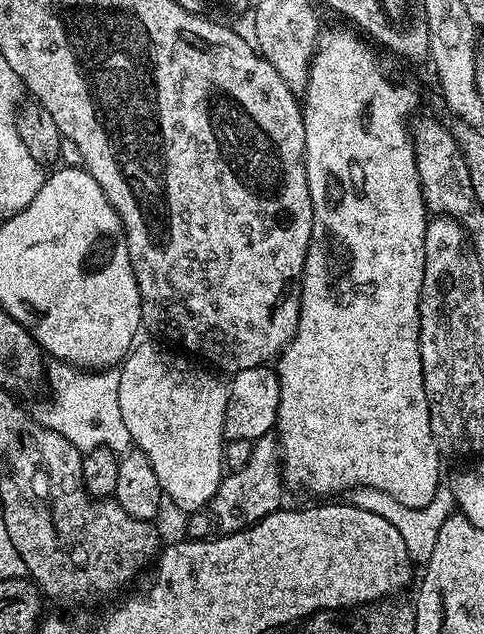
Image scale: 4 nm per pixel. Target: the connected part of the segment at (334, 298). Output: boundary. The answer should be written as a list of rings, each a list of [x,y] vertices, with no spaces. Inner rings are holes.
[[[324,29],[320,33],[319,41],[315,44],[315,55],[311,57],[307,89],[301,98],[307,157],[305,168],[309,180],[309,196],[313,204],[313,232],[305,256],[299,291],[297,332],[277,359],[281,400],[275,424],[282,454],[283,480],[288,487],[296,486],[307,494],[331,494],[327,496],[343,496],[339,494],[368,486],[393,496],[393,500],[397,500],[397,504],[405,504],[405,508],[421,508],[429,504],[429,500],[433,500],[433,496],[439,491],[441,455],[431,435],[429,400],[425,396],[425,376],[421,368],[419,347],[419,301],[421,280],[425,280],[425,228],[429,221],[429,211],[423,203],[423,189],[419,183],[415,145],[409,129],[411,113],[419,106],[419,94],[403,82],[390,82],[371,51],[372,43],[360,37],[354,29],[351,30]]]

